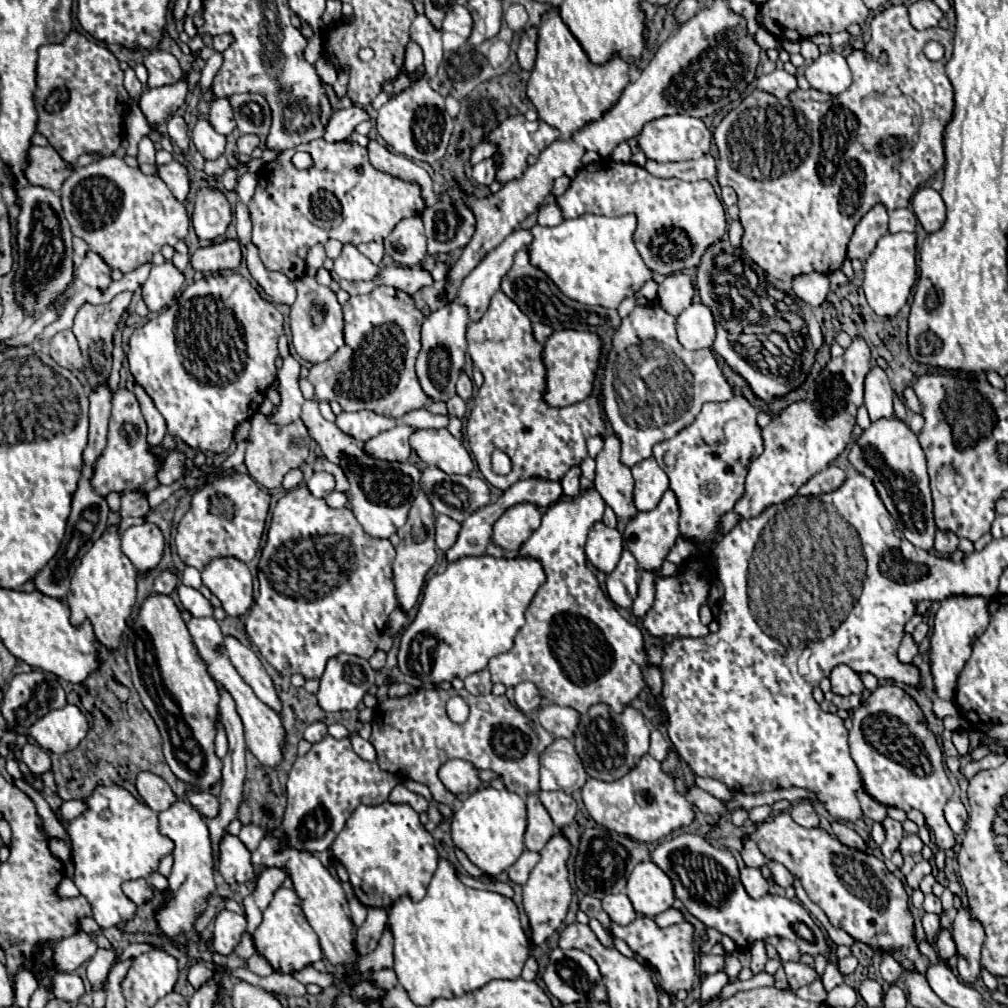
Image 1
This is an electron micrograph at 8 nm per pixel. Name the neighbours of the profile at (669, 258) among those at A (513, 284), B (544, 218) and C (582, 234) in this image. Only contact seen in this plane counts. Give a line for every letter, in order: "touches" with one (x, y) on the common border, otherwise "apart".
A: apart
B: touches (559, 209)
C: touches (632, 236)

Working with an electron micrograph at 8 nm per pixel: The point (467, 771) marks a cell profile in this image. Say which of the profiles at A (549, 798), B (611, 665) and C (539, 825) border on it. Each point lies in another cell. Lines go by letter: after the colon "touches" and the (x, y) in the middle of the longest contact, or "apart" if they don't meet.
A: apart
B: apart
C: apart

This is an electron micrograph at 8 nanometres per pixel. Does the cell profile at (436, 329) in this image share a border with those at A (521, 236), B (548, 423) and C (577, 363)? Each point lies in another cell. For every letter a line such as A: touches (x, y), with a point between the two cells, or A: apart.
A: touches (465, 308)
B: touches (466, 340)
C: apart

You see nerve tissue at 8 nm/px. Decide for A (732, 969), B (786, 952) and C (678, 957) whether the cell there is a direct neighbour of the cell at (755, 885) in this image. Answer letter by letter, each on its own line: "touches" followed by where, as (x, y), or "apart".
A: apart
B: apart
C: apart

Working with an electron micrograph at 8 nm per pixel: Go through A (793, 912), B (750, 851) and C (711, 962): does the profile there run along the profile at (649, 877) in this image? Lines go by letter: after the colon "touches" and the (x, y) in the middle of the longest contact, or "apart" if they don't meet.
A: touches (667, 876)
B: apart
C: apart

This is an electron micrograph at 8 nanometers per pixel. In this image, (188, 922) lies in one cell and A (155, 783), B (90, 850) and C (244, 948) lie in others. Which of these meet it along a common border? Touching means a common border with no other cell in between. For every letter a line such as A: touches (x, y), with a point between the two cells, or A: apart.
A: touches (169, 807)
B: touches (164, 834)
C: apart

